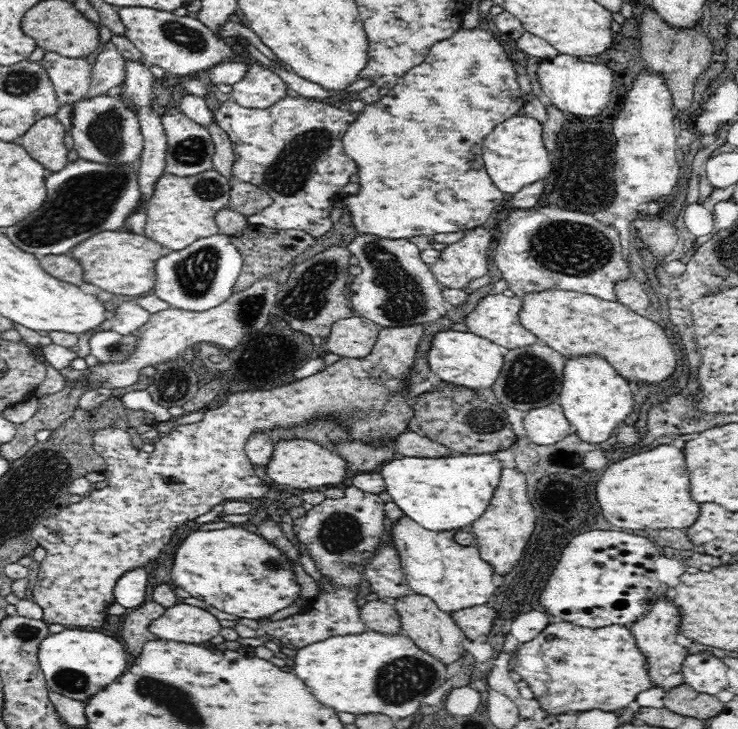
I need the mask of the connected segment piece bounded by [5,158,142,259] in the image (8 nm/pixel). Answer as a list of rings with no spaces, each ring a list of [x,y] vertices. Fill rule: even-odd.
[[[78,158],[68,162],[62,170],[54,171],[45,184],[47,198],[44,205],[18,225],[6,227],[5,233],[15,246],[39,259],[69,254],[74,246],[99,232],[118,231],[128,216],[142,208],[138,163],[116,167]]]

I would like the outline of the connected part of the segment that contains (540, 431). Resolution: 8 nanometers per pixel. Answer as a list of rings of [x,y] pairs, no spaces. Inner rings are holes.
[[[558,402],[529,410],[523,419],[527,437],[538,445],[560,442],[574,428]]]

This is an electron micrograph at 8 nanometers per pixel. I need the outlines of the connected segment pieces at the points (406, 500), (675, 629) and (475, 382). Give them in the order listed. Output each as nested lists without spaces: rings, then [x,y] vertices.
[[[461,453],[454,455],[446,455],[445,457],[409,457],[403,456],[401,458],[394,458],[391,461],[387,461],[383,464],[381,475],[384,478],[385,490],[390,494],[392,500],[400,509],[404,515],[408,515],[412,517],[412,520],[415,520],[418,524],[423,525],[424,528],[427,529],[468,529],[470,528],[470,524],[473,520],[476,520],[490,504],[491,498],[493,497],[494,491],[496,490],[496,486],[500,483],[500,474],[502,474],[503,467],[502,462],[500,460],[496,460],[494,456],[490,456],[490,454],[482,454],[482,453]]]
[[[666,598],[658,600],[654,607],[638,619],[630,628],[634,635],[636,646],[646,656],[648,662],[648,674],[654,682],[654,686],[660,686],[664,690],[670,690],[684,683],[682,675],[682,664],[689,655],[686,647],[676,643],[679,632],[680,612],[671,600]]]
[[[448,329],[434,335],[431,349],[427,352],[427,361],[429,368],[442,380],[482,391],[484,388],[491,388],[500,374],[504,362],[504,351],[504,347],[472,331],[462,332]]]

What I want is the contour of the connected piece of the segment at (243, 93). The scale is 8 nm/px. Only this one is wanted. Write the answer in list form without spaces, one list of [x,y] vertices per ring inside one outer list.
[[[249,64],[242,80],[232,86],[231,99],[248,108],[268,108],[286,96],[287,84],[269,67]]]

